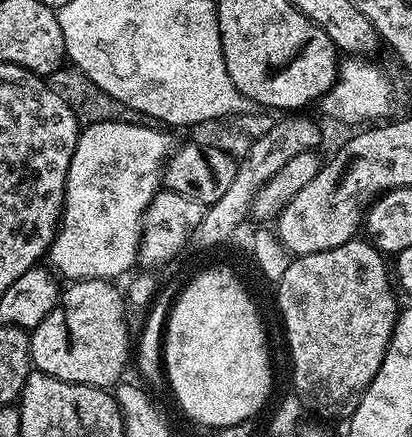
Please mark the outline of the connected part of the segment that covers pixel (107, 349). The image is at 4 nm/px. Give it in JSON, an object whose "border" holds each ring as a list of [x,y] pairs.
{"border":[[[93,279],[90,281],[78,281],[69,284],[68,290],[63,290],[62,300],[55,309],[51,309],[41,325],[35,327],[31,334],[32,338],[32,364],[41,373],[49,373],[51,377],[57,377],[63,381],[73,381],[83,385],[99,385],[101,387],[112,387],[112,384],[124,373],[124,368],[128,365],[128,321],[124,318],[124,305],[126,306],[126,297],[123,292],[115,289],[113,282],[108,279]]]}

